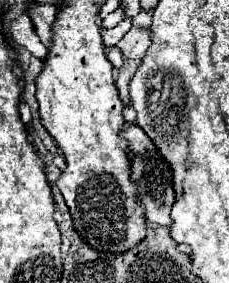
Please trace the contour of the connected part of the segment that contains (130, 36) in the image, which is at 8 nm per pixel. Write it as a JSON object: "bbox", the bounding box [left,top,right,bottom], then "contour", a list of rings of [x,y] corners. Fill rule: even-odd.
{"bbox":[117,28,151,60],"contour":[[[131,28],[121,42],[117,44],[123,52],[125,58],[133,58],[133,60],[141,60],[147,52],[147,48],[151,46],[151,30],[149,28]]]}

